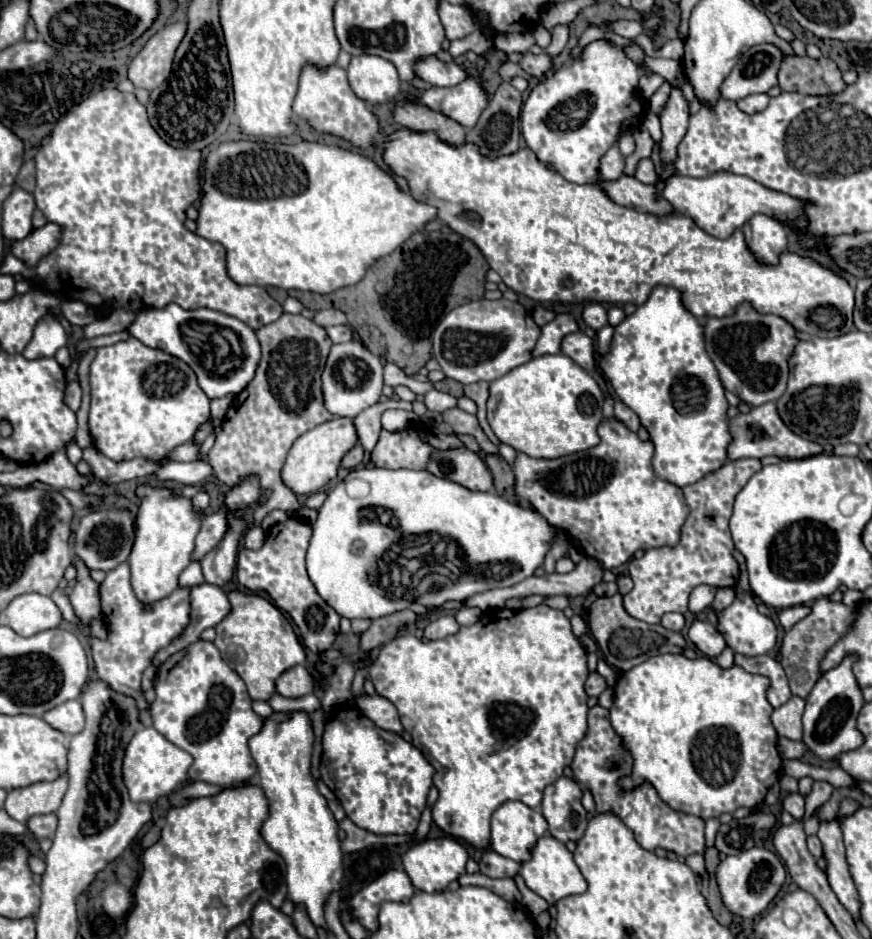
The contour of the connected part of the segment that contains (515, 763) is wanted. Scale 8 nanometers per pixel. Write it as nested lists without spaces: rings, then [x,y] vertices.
[[[544,604],[526,608],[526,610],[518,610],[518,612],[508,610],[508,608],[484,612],[476,624],[462,626],[454,636],[446,636],[442,640],[422,642],[416,636],[406,634],[406,636],[394,638],[392,642],[388,642],[380,648],[378,658],[370,664],[370,680],[376,688],[376,692],[380,696],[388,698],[398,708],[400,722],[402,722],[404,730],[410,732],[412,744],[416,748],[420,748],[420,752],[426,756],[426,760],[436,768],[434,786],[438,788],[440,798],[436,800],[436,804],[432,808],[432,820],[436,822],[436,826],[442,832],[446,832],[452,838],[464,840],[466,844],[470,844],[478,850],[488,850],[490,848],[490,816],[498,806],[502,806],[508,800],[520,800],[520,802],[528,804],[530,808],[538,808],[538,804],[542,802],[544,788],[550,786],[554,780],[558,780],[558,776],[562,776],[564,768],[572,764],[576,744],[586,736],[586,730],[588,730],[588,726],[586,726],[588,694],[584,690],[584,682],[590,672],[586,666],[586,658],[588,658],[586,648],[574,636],[572,628],[570,628],[570,620],[564,616],[564,612],[548,608]]]

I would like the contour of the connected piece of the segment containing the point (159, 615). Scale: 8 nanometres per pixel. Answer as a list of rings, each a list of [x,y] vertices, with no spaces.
[[[122,562],[118,568],[110,570],[106,580],[100,584],[100,598],[108,638],[90,638],[90,658],[94,662],[94,672],[98,680],[106,682],[114,692],[134,698],[142,726],[152,726],[148,702],[142,692],[142,672],[152,664],[154,654],[160,648],[166,648],[188,626],[190,588],[176,588],[170,596],[156,600],[150,608],[146,608],[146,604],[140,602],[132,590],[128,562]]]

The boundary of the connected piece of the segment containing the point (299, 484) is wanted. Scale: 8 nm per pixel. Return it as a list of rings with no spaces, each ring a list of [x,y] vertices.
[[[334,418],[326,424],[320,424],[318,428],[302,434],[290,448],[288,458],[282,466],[282,482],[296,494],[296,496],[308,496],[324,488],[328,482],[332,482],[338,474],[340,460],[344,454],[358,442],[354,424],[350,418]]]

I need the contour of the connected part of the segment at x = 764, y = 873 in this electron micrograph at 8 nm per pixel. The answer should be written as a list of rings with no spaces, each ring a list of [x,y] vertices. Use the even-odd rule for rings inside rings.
[[[750,848],[736,856],[726,856],[716,868],[716,880],[726,910],[740,918],[754,918],[762,914],[774,900],[786,878],[786,868],[780,858],[766,848]]]

